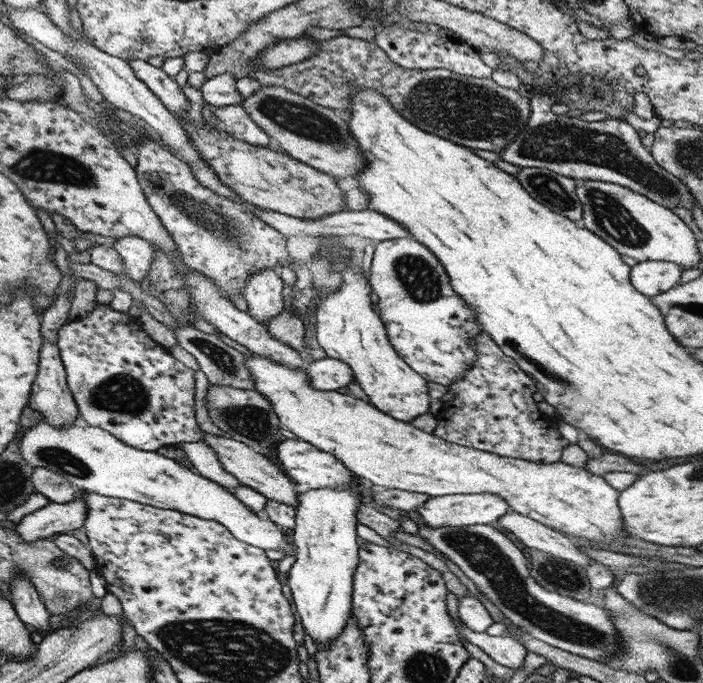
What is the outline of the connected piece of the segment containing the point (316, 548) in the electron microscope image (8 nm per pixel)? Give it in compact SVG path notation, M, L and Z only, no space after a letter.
M357 487L340 489L322 488L298 494L295 507L295 526L293 528L296 561L287 573L288 583L293 594L294 612L306 634L312 638L317 648L328 648L353 614L353 576L359 563L359 536L356 535L358 524L357 512L362 500Z

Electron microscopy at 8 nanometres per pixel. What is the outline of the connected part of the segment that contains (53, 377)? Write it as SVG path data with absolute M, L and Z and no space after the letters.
M44 342L39 355L39 370L32 384L32 390L29 396L29 408L38 412L43 420L50 426L70 426L74 424L78 418L78 408L72 391L67 386L67 377L64 366L59 358L59 349L57 344L52 345Z

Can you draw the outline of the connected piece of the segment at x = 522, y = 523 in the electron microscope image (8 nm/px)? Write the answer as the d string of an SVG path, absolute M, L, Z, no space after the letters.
M509 509L494 525L504 531L512 532L527 547L548 552L556 558L571 560L583 567L595 561L590 558L590 555L584 553L580 547L576 547L576 543L566 537L564 533L551 529L528 516L518 514L514 510Z

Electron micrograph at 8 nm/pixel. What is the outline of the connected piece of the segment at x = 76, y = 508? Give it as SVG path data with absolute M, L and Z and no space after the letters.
M78 492L68 504L49 502L43 508L25 515L19 523L14 524L14 530L26 542L51 539L83 526L87 512L82 493Z

